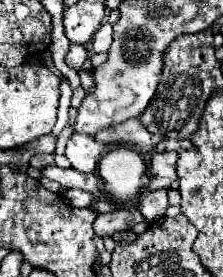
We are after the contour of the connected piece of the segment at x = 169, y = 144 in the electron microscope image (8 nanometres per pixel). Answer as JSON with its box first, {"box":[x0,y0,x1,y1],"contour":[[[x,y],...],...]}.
{"box":[156,138,192,152],"contour":[[[166,138],[166,140],[162,140],[162,144],[160,144],[160,146],[156,146],[156,152],[170,152],[170,150],[180,150],[180,148],[188,150],[188,148],[192,148],[192,144],[190,144],[188,140],[174,140],[174,138]]]}

